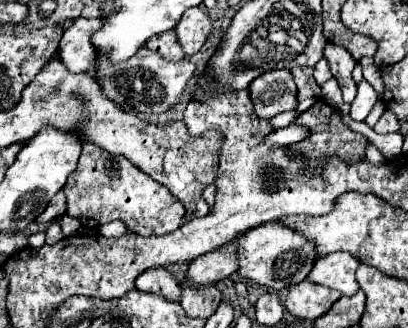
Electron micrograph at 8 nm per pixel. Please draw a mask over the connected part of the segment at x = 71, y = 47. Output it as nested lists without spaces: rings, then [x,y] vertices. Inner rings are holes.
[[[77,17],[73,25],[63,33],[59,43],[59,57],[71,73],[81,73],[93,67],[93,59],[97,59],[97,49],[91,43],[93,31],[101,29],[101,19],[93,17]]]

